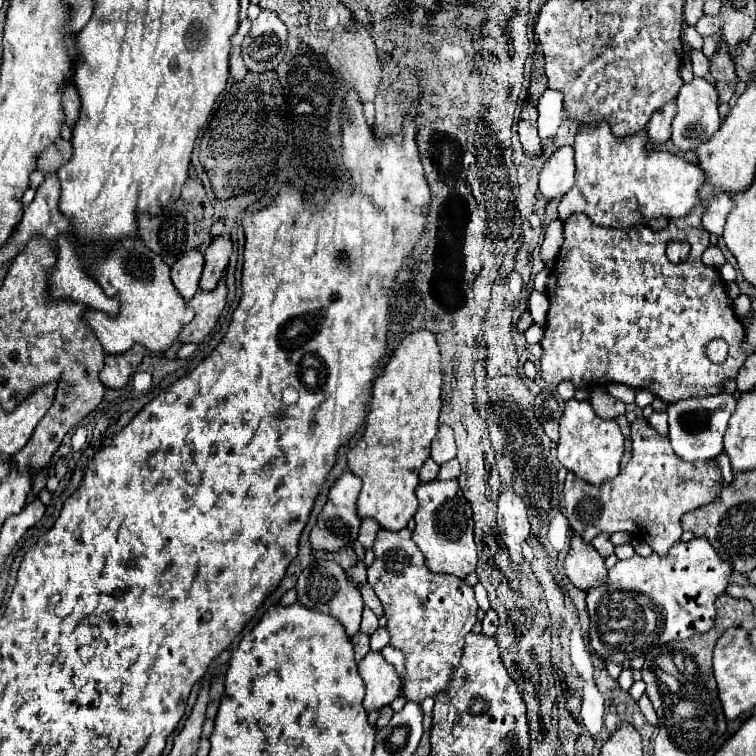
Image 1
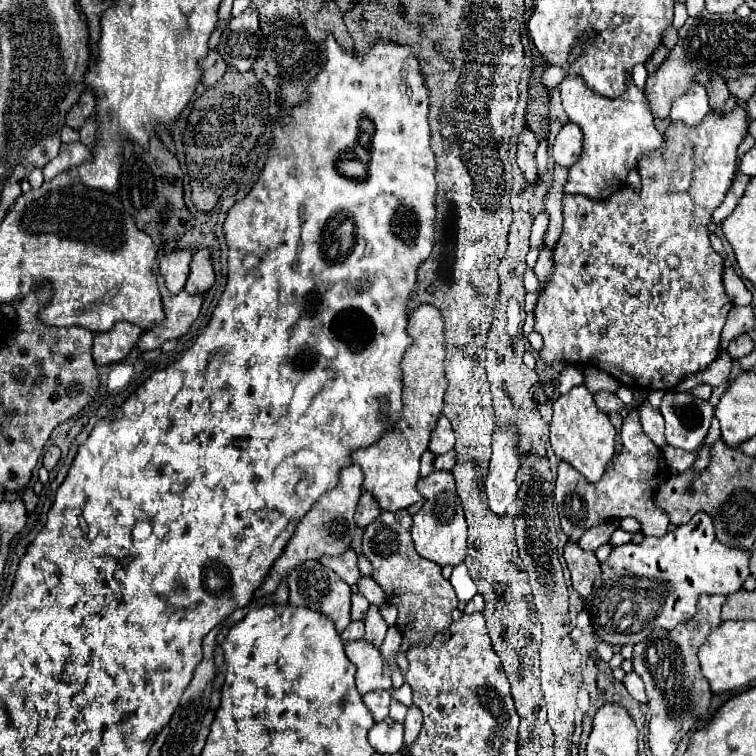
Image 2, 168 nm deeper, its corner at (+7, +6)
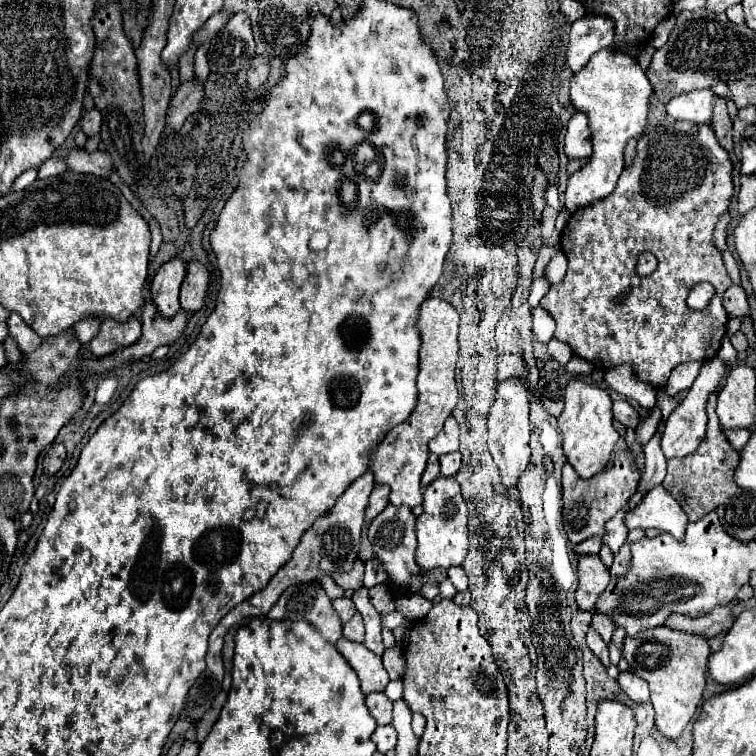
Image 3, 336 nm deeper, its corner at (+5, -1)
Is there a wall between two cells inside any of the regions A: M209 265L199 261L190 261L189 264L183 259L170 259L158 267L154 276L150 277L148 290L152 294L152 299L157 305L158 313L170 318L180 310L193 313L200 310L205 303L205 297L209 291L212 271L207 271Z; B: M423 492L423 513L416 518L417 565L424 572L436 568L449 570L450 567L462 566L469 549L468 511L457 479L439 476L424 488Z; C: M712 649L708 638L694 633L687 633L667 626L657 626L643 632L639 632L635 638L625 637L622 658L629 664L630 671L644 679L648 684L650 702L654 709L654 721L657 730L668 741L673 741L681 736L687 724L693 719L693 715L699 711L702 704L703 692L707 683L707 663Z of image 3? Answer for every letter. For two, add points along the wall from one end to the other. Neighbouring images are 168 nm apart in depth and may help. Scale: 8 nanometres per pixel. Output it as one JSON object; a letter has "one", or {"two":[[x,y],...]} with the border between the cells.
{"A":{"two":[[188,264],[179,289],[178,300],[181,309]]},"B":"one","C":"one"}

